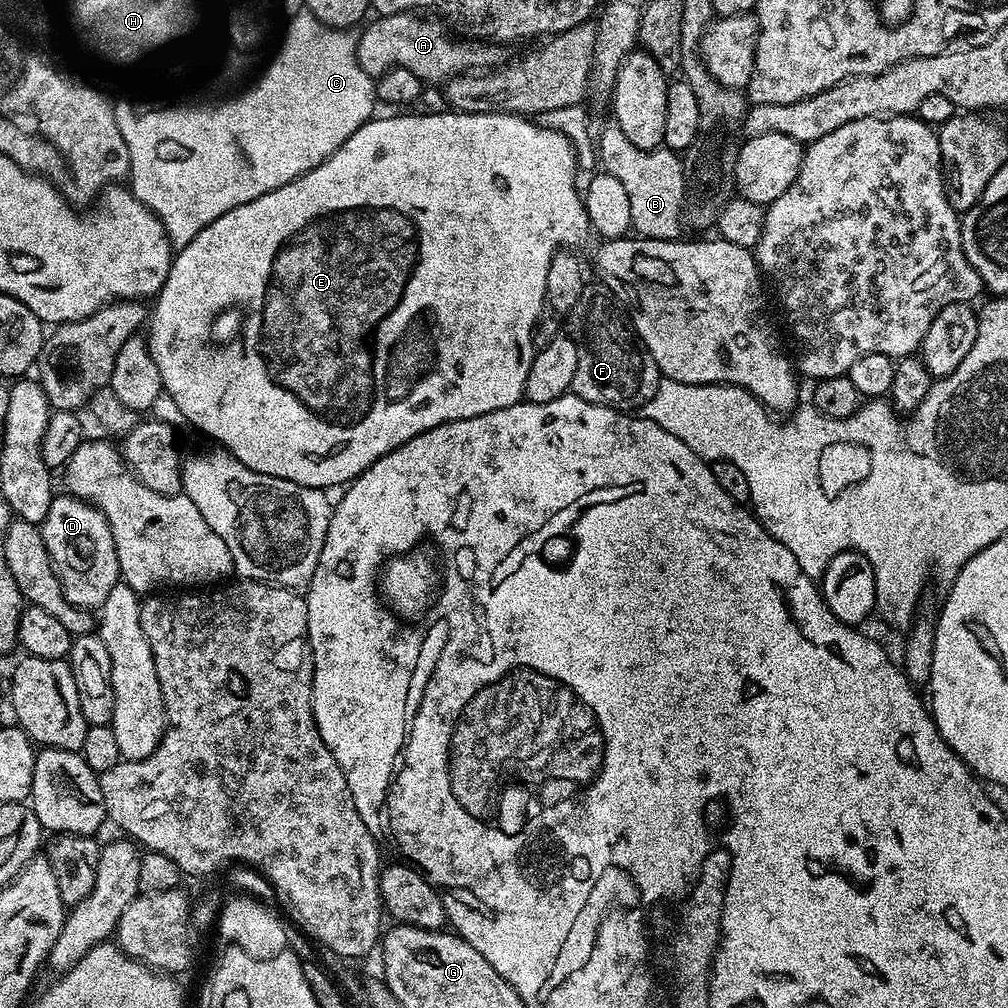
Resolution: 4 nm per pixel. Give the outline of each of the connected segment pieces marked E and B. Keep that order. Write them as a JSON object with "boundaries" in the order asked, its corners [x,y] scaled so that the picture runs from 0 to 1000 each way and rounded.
{"boundaries":[[[[443,109],[431,112],[427,115],[385,115],[382,119],[370,117],[364,123],[359,124],[327,157],[323,157],[312,169],[292,177],[292,181],[284,181],[276,188],[268,188],[268,192],[260,192],[260,196],[252,196],[252,200],[244,200],[208,220],[208,224],[201,226],[185,245],[178,247],[172,253],[169,272],[161,284],[159,293],[154,295],[153,303],[149,310],[149,320],[145,325],[147,346],[153,355],[153,363],[157,363],[160,386],[171,396],[171,401],[195,425],[203,429],[210,437],[215,437],[217,443],[232,452],[238,460],[244,461],[248,466],[256,470],[264,470],[272,474],[284,474],[288,478],[296,478],[296,482],[308,482],[322,486],[336,485],[349,479],[353,473],[358,472],[366,462],[375,458],[383,450],[387,450],[395,442],[407,438],[415,431],[427,427],[431,423],[438,423],[447,417],[461,417],[470,415],[474,411],[486,411],[490,407],[505,405],[520,397],[520,384],[522,383],[522,371],[526,371],[526,363],[532,354],[534,341],[528,338],[528,328],[532,325],[532,316],[536,309],[542,306],[543,292],[542,274],[546,266],[547,257],[558,244],[570,244],[575,242],[582,234],[585,234],[583,213],[579,207],[576,191],[571,190],[571,173],[573,166],[571,150],[566,140],[557,132],[538,127],[534,122],[518,115],[509,115],[507,111],[493,111],[491,109],[477,109],[474,111],[454,111]]],[[[604,125],[599,132],[593,135],[593,163],[598,170],[609,173],[613,181],[617,181],[622,194],[625,195],[625,220],[627,221],[626,229],[632,235],[641,238],[674,238],[675,230],[675,205],[679,202],[679,167],[675,164],[676,156],[668,151],[665,147],[658,145],[642,151],[633,149],[621,133],[610,125]]]]}

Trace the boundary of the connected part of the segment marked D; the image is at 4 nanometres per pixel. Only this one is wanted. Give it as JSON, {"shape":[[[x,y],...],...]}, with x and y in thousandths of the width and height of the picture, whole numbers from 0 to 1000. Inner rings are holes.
{"shape":[[[70,490],[57,491],[53,495],[50,506],[46,510],[43,520],[39,521],[42,534],[46,538],[46,546],[50,550],[53,561],[58,564],[58,570],[63,578],[68,597],[74,603],[84,605],[98,604],[104,593],[113,585],[113,581],[120,578],[117,550],[113,542],[113,530],[109,530],[109,522],[105,514],[91,500]]]}

